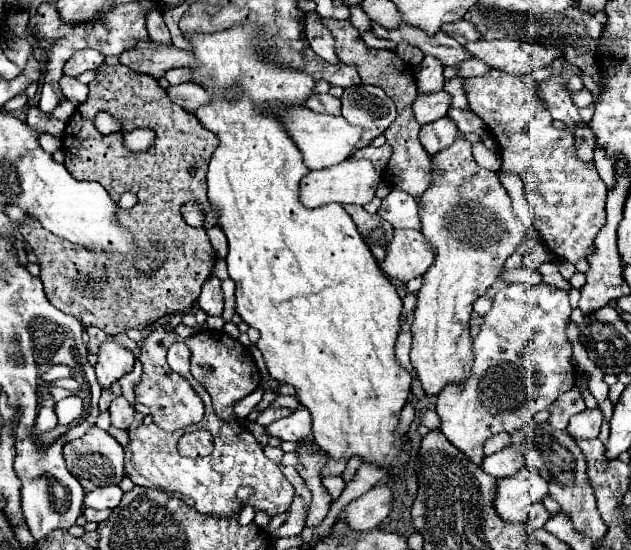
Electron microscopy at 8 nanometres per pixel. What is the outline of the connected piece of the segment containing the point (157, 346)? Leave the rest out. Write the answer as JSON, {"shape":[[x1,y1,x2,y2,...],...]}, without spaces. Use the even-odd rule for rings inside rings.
{"shape":[[161,325,145,339,141,347,141,355,139,355,139,361,143,365,143,377,141,377,141,383,135,387,135,401,147,405,151,409,153,421,159,423,159,427,165,431,185,429,201,421,201,397,193,391,193,387,181,375,171,371,171,367,165,361,167,349,171,347,171,343,179,339,181,337,175,335,175,331,167,331,167,327]]}

